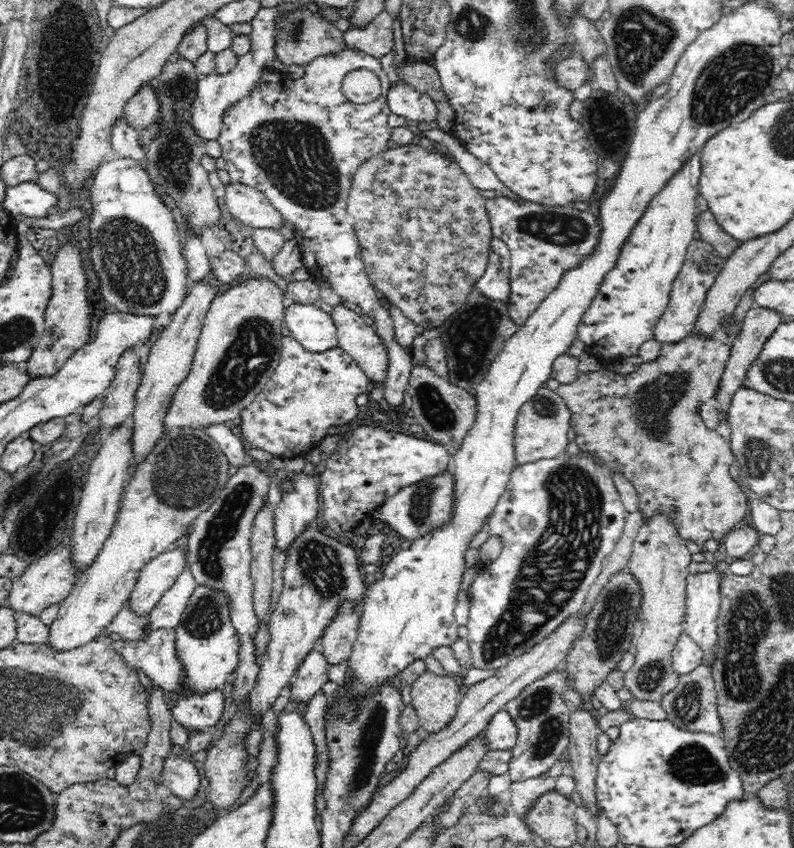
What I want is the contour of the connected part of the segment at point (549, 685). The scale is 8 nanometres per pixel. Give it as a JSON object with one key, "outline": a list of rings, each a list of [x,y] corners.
{"outline":[[[563,665],[558,667],[557,671],[547,673],[529,684],[517,697],[505,704],[504,710],[510,714],[514,724],[518,726],[517,739],[511,748],[508,770],[512,783],[546,775],[557,760],[566,757],[572,717],[571,706],[565,701],[564,694],[575,687],[576,681],[572,679],[568,667]]]}

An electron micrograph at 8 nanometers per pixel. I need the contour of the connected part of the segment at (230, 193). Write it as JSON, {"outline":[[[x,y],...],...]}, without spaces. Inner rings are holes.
{"outline":[[[239,183],[225,186],[225,206],[248,228],[275,228],[279,230],[283,218],[263,192]]]}

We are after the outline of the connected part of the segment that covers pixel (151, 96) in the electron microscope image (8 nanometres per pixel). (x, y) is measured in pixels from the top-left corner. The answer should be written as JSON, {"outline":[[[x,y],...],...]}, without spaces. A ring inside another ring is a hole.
{"outline":[[[150,81],[140,87],[135,96],[127,101],[124,116],[127,124],[140,132],[159,117],[159,110],[157,89]]]}

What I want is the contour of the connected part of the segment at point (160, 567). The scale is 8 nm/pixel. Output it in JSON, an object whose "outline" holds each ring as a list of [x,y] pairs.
{"outline":[[[173,546],[149,560],[140,571],[140,575],[129,597],[128,604],[139,616],[148,616],[160,598],[172,588],[178,576],[186,568],[187,551]]]}

